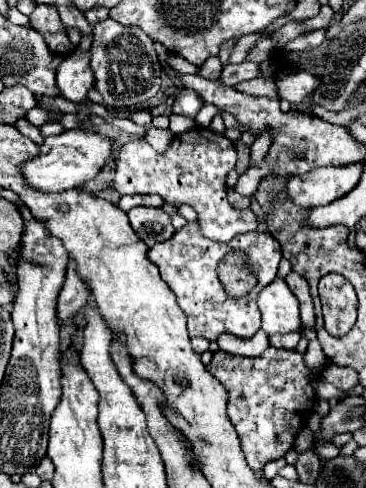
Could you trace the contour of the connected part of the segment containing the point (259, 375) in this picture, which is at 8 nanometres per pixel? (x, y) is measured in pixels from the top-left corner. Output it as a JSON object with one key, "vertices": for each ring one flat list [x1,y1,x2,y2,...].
{"vertices":[[268,347,264,351,264,355,260,357,236,357,236,355,228,355,224,351,214,353,212,361,206,365,206,369,226,387,226,391,230,393,228,399,228,417,236,427,236,433,242,441,242,451,246,455,248,465,254,471,260,471,268,461,284,457,284,453,288,449,294,447,294,437,300,429,306,427,308,417,314,413,314,403,316,403,316,377,306,369,302,355,296,353,294,349,276,349,276,347]]}

